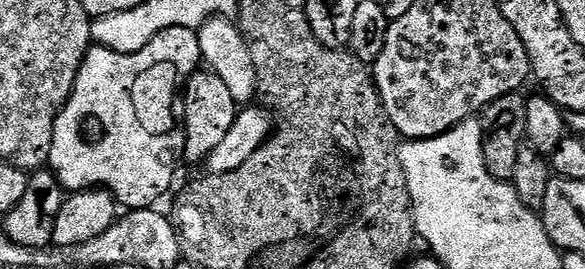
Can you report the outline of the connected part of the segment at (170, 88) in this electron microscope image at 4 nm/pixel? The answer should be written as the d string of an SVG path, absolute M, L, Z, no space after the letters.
M172 27L163 33L156 35L151 42L143 45L135 53L119 53L106 47L96 45L90 46L89 52L85 55L83 65L77 74L77 80L73 86L71 97L66 101L64 109L57 114L55 121L55 133L51 141L51 157L48 166L54 175L57 176L62 188L66 192L88 191L90 189L104 189L113 194L122 208L129 211L144 211L152 208L156 199L161 199L173 187L173 178L177 175L177 166L182 166L183 156L185 153L185 133L182 124L179 122L179 115L173 112L173 106L179 103L179 88L188 83L192 75L202 66L203 56L199 49L199 37L197 31L191 27Z

